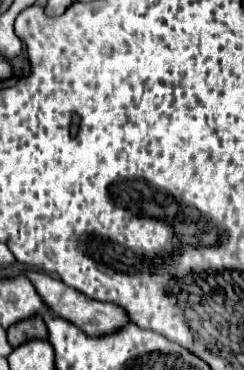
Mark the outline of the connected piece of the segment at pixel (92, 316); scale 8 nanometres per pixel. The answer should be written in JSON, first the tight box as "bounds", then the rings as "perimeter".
{"bounds":[24,271,128,337],"perimeter":[[[24,271],[24,275],[30,279],[30,283],[36,287],[36,291],[40,291],[40,299],[44,299],[44,305],[58,317],[64,317],[66,321],[74,323],[76,327],[80,327],[86,335],[90,337],[98,337],[98,335],[108,335],[120,327],[124,327],[128,323],[128,315],[124,313],[124,309],[112,305],[112,303],[102,303],[102,301],[94,301],[88,299],[84,293],[60,283],[60,279],[54,279],[46,273],[40,271]]]}

